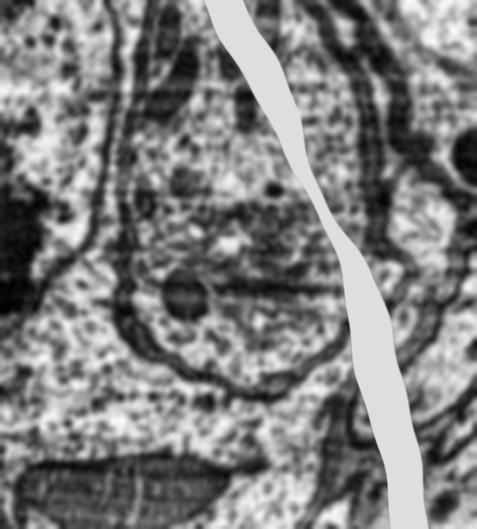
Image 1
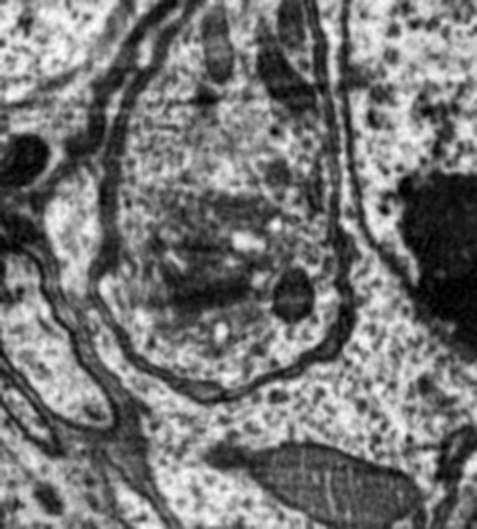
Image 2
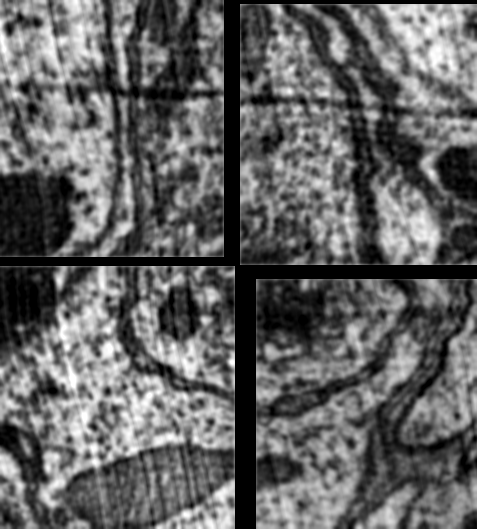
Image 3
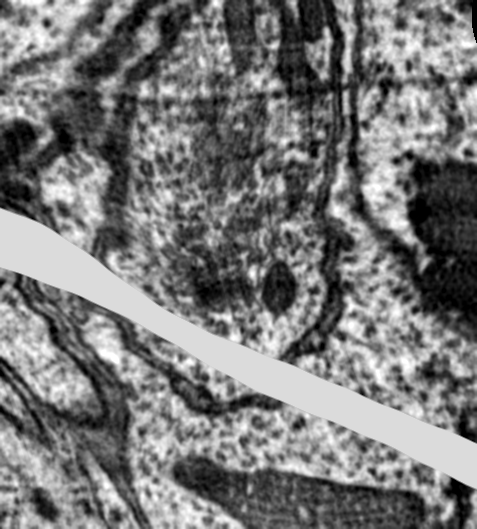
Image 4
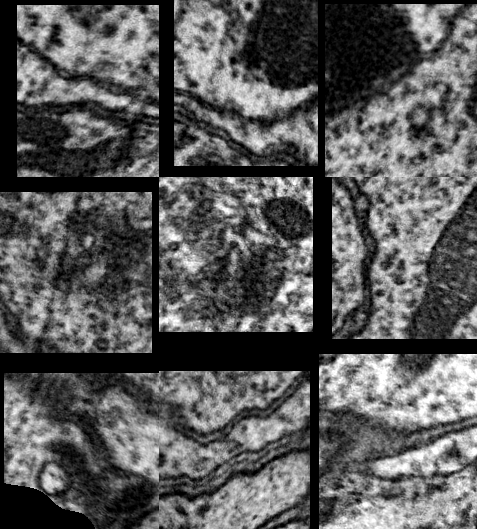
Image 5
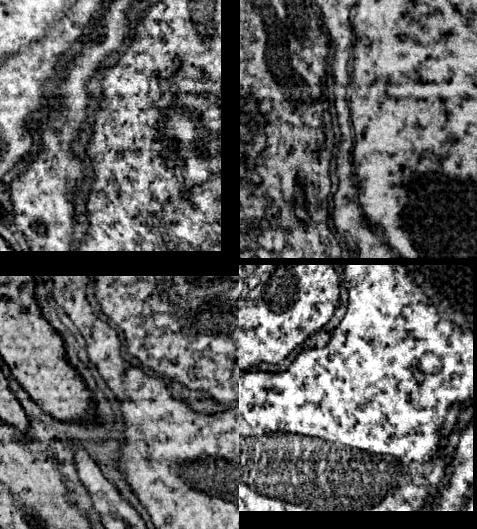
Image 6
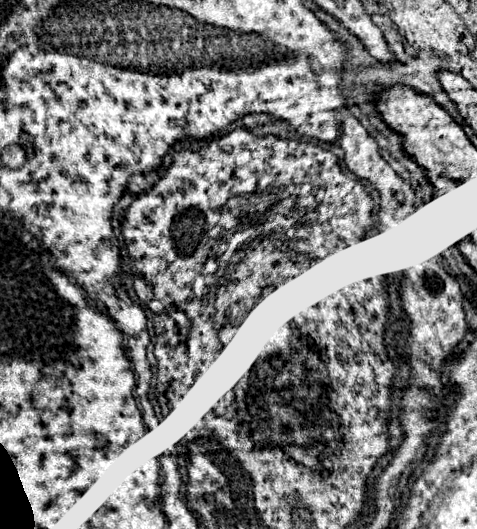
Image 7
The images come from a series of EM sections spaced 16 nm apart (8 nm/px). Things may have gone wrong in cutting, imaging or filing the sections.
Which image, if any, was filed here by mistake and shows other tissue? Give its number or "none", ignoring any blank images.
none

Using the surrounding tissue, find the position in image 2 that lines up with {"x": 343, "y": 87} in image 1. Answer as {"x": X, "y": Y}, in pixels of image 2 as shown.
{"x": 144, "y": 101}

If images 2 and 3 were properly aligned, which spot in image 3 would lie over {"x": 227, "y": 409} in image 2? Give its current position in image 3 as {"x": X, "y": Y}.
{"x": 269, "y": 423}

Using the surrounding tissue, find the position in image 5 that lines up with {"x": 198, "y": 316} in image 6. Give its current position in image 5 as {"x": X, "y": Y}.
{"x": 255, "y": 293}

